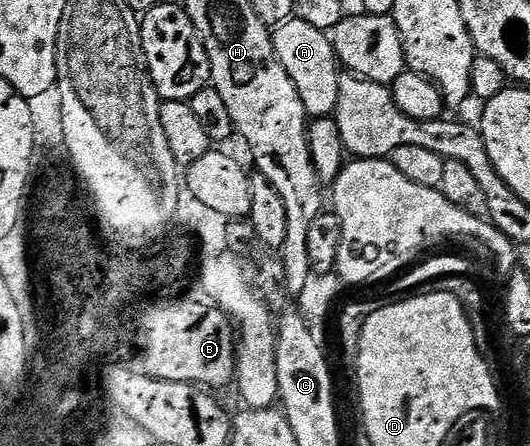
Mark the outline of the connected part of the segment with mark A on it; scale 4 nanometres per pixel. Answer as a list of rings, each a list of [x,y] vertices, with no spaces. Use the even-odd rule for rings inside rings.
[[[294,16],[284,25],[274,26],[273,40],[277,59],[281,67],[285,67],[289,79],[293,79],[293,87],[297,87],[297,95],[301,95],[301,103],[308,118],[330,118],[337,107],[337,91],[341,76],[339,56],[335,53],[330,36],[301,20],[299,16]]]

